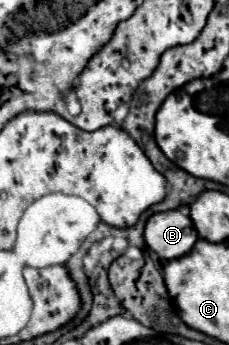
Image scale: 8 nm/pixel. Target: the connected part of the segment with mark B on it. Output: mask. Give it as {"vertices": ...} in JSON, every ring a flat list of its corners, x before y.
{"vertices":[[168,210,156,212,148,218,144,240,162,260,172,260,190,252,198,240,198,232,188,216,178,210]]}

